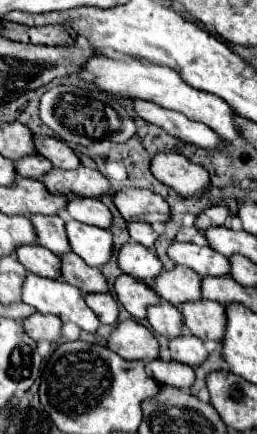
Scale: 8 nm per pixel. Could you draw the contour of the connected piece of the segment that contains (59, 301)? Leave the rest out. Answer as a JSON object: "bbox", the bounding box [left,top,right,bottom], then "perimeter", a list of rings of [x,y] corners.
{"bbox":[21,274,101,332],"perimeter":[[[27,274],[27,280],[21,288],[21,300],[41,314],[55,314],[61,320],[71,320],[87,332],[95,332],[101,326],[97,316],[83,302],[79,288],[63,280]]]}

